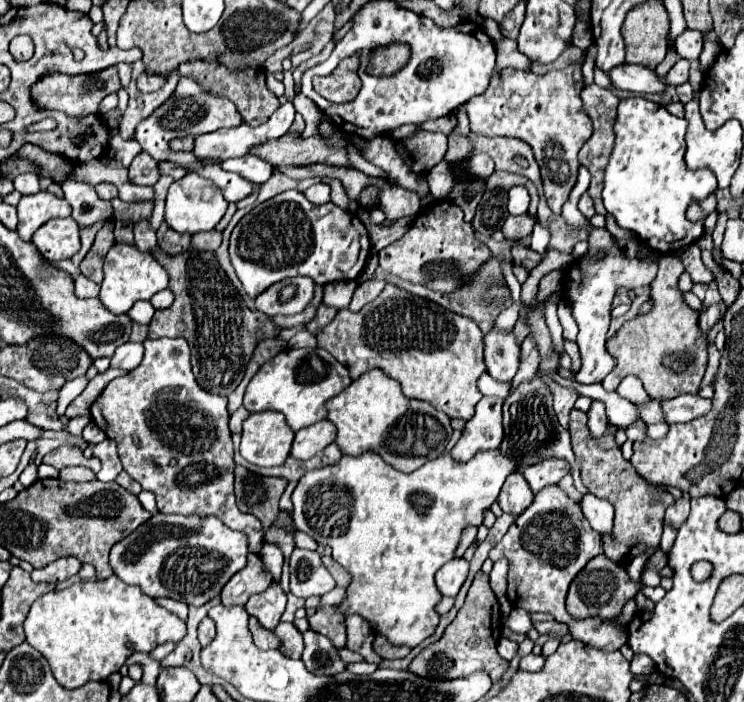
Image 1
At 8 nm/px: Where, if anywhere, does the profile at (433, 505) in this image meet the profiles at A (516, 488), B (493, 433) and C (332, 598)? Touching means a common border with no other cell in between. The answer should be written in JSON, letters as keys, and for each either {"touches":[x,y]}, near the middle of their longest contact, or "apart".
{"A":{"touches":[504,481]},"B":{"touches":[472,457]},"C":{"touches":[343,598]}}

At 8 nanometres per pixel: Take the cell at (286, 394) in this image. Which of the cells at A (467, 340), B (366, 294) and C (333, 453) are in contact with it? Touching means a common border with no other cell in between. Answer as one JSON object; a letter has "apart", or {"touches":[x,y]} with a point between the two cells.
{"A":{"touches":[337,361]},"B":"apart","C":"apart"}

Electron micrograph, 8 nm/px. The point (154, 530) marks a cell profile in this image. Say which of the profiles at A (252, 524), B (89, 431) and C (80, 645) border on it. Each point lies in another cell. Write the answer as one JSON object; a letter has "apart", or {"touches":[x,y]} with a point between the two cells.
{"A":{"touches":[217,517]},"B":"apart","C":{"touches":[135,585]}}

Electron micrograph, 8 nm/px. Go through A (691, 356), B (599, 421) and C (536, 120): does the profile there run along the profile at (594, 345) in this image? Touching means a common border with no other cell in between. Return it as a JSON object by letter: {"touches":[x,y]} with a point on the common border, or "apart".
{"A":{"touches":[611,357]},"B":"apart","C":{"touches":[571,190]}}

